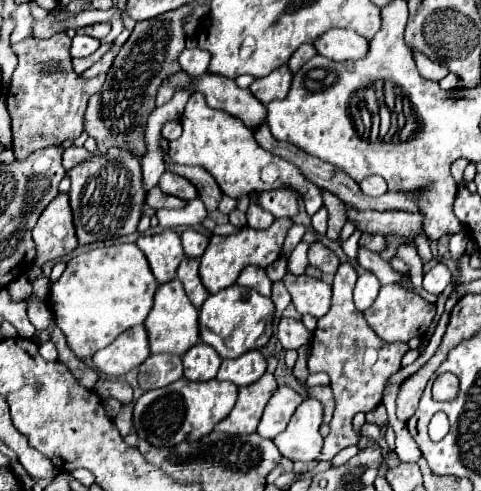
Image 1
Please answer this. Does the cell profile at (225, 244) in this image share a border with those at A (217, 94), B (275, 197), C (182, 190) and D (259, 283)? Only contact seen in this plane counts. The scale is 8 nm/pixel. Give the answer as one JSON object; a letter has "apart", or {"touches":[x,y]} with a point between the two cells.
{"A":"apart","B":{"touches":[284,217]},"C":"apart","D":{"touches":[246,267]}}

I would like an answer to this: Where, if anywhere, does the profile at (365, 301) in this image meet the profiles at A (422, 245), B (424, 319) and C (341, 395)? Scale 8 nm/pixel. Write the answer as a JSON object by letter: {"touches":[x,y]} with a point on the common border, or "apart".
{"A":"apart","B":{"touches":[372,303]},"C":{"touches":[352,297]}}

